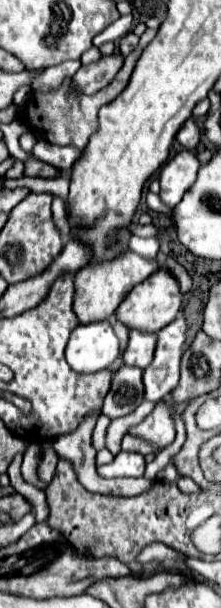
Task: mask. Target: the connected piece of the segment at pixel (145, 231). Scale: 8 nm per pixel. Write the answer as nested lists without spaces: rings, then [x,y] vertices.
[[[135,222],[129,224],[129,232],[133,236],[141,236],[141,238],[149,238],[149,236],[155,236],[157,234],[157,228],[153,224],[147,224],[147,226],[137,226]]]

